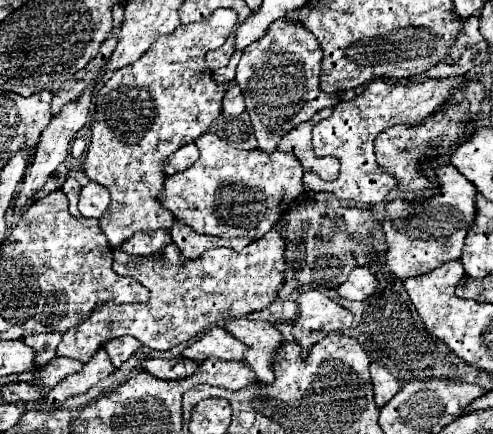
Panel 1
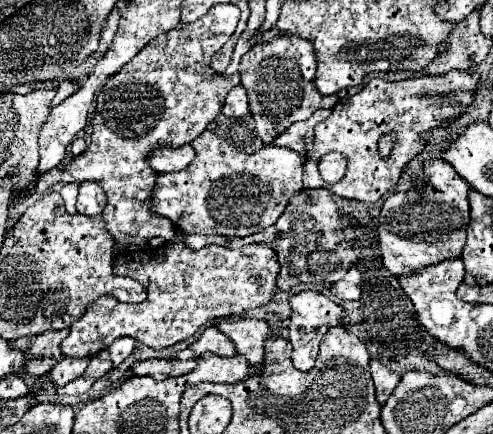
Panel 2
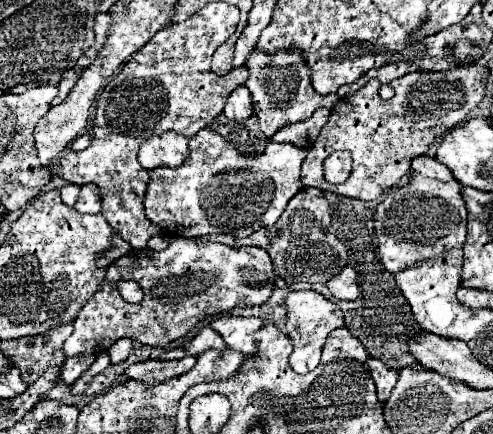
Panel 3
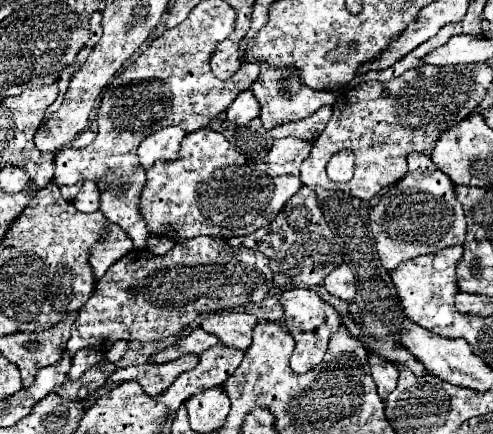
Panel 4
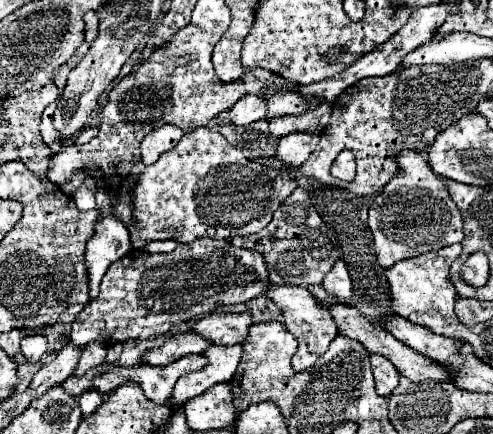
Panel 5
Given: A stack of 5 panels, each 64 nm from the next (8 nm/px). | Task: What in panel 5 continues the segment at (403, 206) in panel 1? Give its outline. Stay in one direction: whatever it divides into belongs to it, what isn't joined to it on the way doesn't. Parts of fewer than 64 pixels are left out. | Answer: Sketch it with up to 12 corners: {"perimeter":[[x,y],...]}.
{"perimeter":[[414,150],[372,200],[382,268],[462,242],[442,176]]}

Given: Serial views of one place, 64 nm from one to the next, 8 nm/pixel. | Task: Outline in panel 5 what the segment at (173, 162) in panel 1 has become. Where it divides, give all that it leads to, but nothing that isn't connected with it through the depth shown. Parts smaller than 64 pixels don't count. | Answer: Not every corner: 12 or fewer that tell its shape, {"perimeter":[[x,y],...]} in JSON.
{"perimeter":[[172,124],[146,134],[140,144],[144,166],[174,150],[184,132]]}

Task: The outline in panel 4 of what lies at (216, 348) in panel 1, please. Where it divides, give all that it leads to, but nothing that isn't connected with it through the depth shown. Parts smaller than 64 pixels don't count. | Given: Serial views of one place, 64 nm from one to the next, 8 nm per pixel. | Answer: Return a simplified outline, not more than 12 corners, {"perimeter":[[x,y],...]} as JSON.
{"perimeter":[[202,328],[154,354],[152,362],[164,364],[186,354],[200,356],[216,346],[214,334]]}

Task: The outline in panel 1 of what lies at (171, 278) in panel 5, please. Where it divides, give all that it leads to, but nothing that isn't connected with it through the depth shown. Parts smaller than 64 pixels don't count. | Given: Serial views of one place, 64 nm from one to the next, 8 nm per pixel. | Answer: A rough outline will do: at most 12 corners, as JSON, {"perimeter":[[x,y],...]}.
{"perimeter":[[286,222],[180,266],[176,244],[112,270],[150,290],[102,304],[56,354],[86,364],[110,338],[170,350],[268,308]]}

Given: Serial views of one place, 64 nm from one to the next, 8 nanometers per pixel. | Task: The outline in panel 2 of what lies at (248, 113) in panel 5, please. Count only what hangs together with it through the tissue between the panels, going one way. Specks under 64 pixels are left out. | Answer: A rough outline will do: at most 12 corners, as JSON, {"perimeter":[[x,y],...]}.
{"perimeter":[[242,86],[228,92],[222,112],[226,116],[246,116],[248,98]]}

